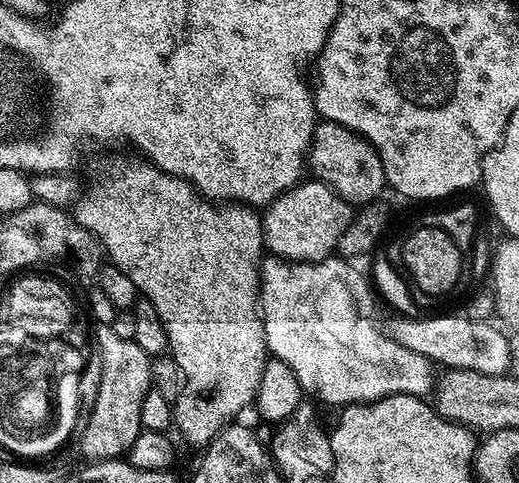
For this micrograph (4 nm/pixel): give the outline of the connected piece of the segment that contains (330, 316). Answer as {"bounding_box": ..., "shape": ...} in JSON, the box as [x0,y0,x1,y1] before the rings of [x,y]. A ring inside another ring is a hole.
{"bounding_box":[259,256,437,408],"shape":[[[274,256],[262,259],[259,304],[268,351],[293,368],[297,380],[312,399],[320,398],[338,408],[378,402],[391,394],[430,395],[437,382],[437,374],[435,378],[431,371],[431,359],[409,352],[409,348],[401,348],[401,344],[383,333],[377,322],[375,326],[369,315],[359,311],[359,302],[365,301],[367,294],[358,282],[358,272],[351,266],[354,265],[350,261],[338,256],[326,258],[324,262],[289,262]]]}

